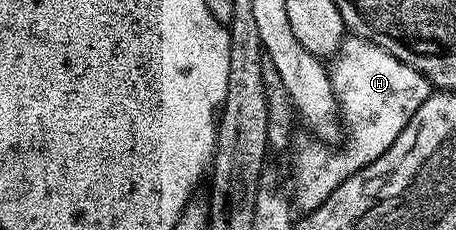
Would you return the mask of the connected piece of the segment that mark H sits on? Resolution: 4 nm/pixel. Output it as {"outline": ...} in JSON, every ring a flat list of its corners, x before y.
{"outline":[[350,34,341,40,340,46,328,64,329,81,333,86,333,96,336,99,336,110,341,111,341,119,345,122,345,131,349,136,345,139,341,151,329,151,322,161,313,152,309,139,298,134,291,147,293,155,293,191,291,199,296,210,308,213,319,209,327,197,347,177,351,177,359,169,371,165,403,133,403,125,411,121,415,109,427,101,431,93,431,84,421,76,411,65,399,61,399,57,391,57,379,45,369,39,360,39,358,35]]}

